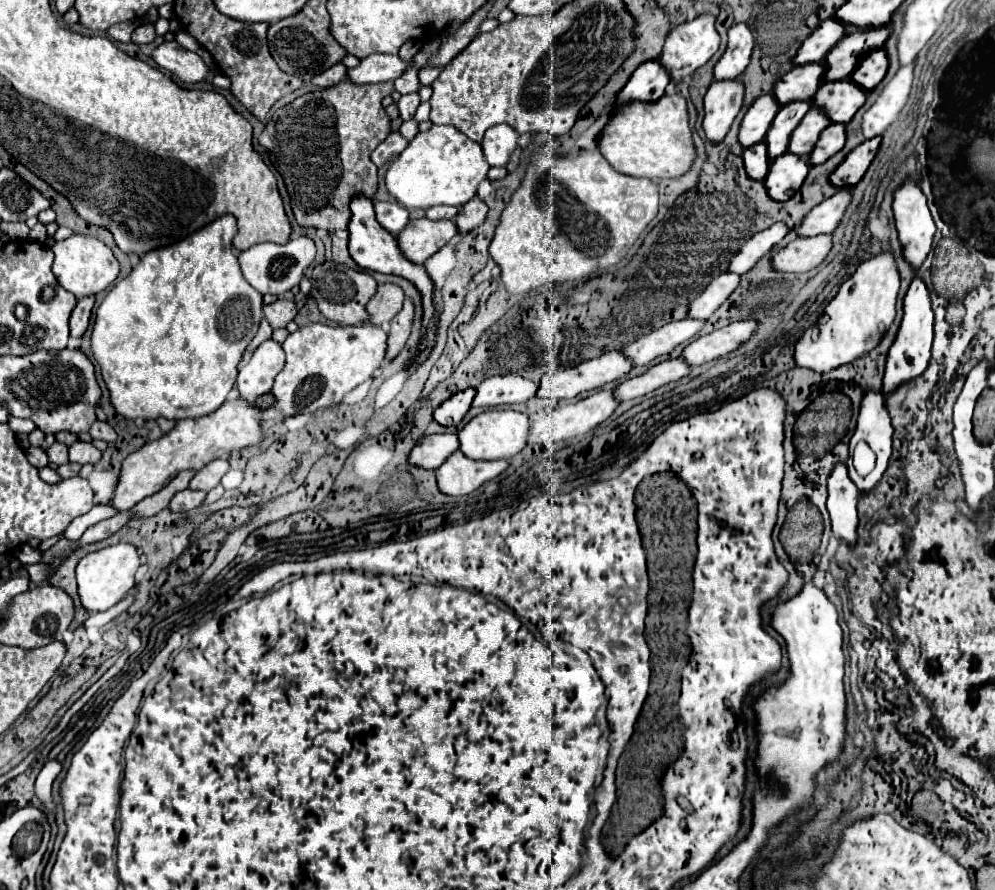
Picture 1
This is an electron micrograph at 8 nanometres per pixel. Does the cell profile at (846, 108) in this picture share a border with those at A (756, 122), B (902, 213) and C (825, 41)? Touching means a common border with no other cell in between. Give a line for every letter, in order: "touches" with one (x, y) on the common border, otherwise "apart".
A: apart
B: apart
C: apart

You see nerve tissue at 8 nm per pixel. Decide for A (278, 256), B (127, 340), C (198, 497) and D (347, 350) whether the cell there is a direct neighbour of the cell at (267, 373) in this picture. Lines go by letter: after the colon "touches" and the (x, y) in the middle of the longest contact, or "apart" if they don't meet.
A: apart
B: touches (237, 374)
C: apart
D: touches (280, 368)

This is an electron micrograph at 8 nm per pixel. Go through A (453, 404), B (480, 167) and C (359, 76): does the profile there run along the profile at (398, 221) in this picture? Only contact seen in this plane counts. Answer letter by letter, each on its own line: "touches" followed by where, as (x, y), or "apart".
A: apart
B: touches (401, 204)
C: apart

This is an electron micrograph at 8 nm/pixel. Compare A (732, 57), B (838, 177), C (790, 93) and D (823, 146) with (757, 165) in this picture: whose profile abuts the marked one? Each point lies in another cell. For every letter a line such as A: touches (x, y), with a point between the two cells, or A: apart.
A: apart
B: apart
C: apart
D: apart

